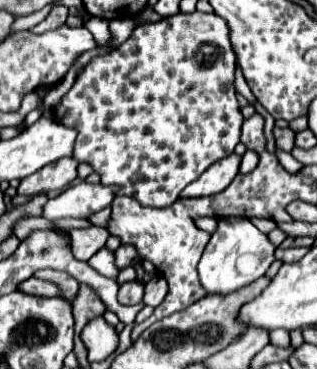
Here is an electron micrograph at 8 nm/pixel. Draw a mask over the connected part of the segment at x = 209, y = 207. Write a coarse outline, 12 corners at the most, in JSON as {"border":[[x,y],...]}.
{"border":[[227,189],[155,209],[115,197],[109,233],[133,243],[165,275],[169,293],[153,323],[187,309],[205,289],[197,263]]}

